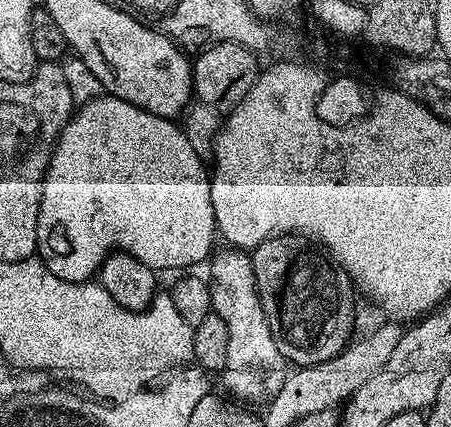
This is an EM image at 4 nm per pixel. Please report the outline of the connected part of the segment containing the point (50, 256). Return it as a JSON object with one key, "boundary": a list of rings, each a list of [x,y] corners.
{"boundary":[[[104,93],[97,98],[88,98],[86,102],[82,103],[72,113],[71,119],[63,126],[63,130],[59,134],[59,141],[55,144],[55,150],[51,154],[51,163],[47,165],[47,175],[43,177],[43,191],[41,192],[41,204],[39,205],[39,215],[37,216],[37,244],[39,249],[37,251],[38,257],[43,259],[43,262],[49,268],[49,272],[53,272],[53,276],[61,276],[61,280],[69,280],[70,282],[89,282],[98,275],[99,269],[103,266],[103,261],[113,253],[122,251],[124,254],[131,254],[137,260],[141,260],[141,264],[145,264],[150,270],[162,272],[162,270],[179,270],[184,268],[195,268],[198,262],[206,263],[212,257],[213,249],[211,245],[214,244],[215,238],[217,242],[217,231],[215,229],[215,213],[213,212],[213,200],[211,199],[211,179],[209,177],[209,170],[204,159],[200,158],[197,152],[193,152],[193,144],[189,144],[189,140],[185,136],[182,125],[176,124],[170,118],[162,118],[161,116],[153,116],[149,112],[145,112],[141,108],[137,108],[133,104],[129,104],[125,100],[115,98],[109,93]]]}

